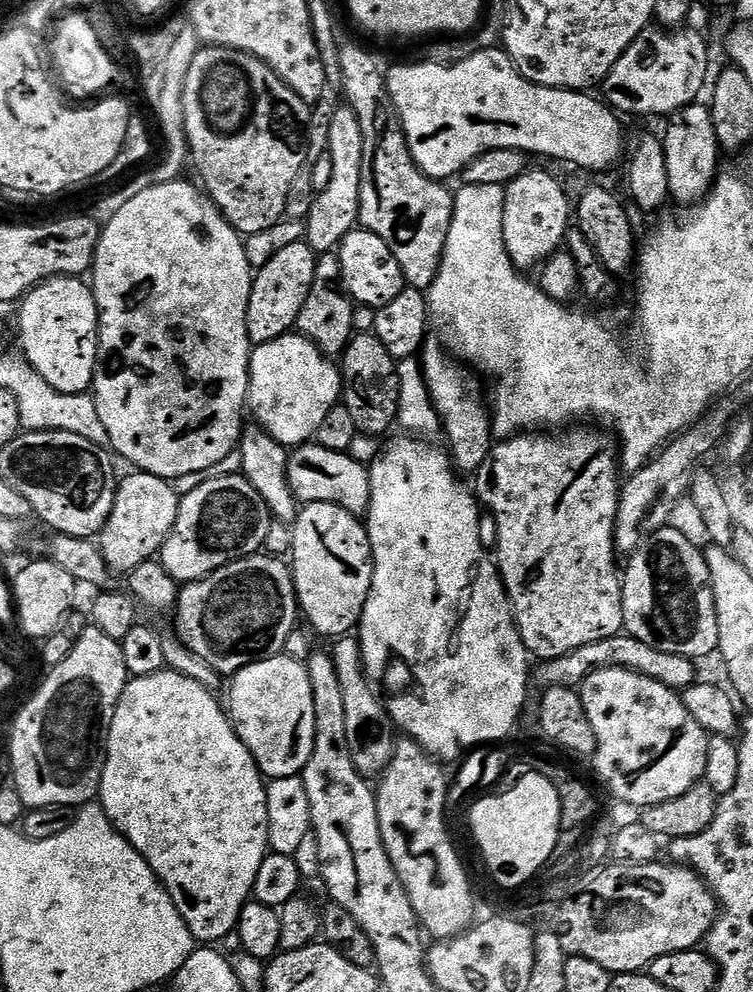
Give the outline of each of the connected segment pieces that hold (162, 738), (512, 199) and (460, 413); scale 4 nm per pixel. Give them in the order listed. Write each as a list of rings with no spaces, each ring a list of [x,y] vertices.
[[[171,670],[129,679],[122,698],[118,702],[118,710],[114,710],[114,718],[110,722],[108,749],[104,755],[104,769],[98,793],[98,802],[106,810],[110,822],[130,842],[130,846],[134,846],[134,850],[138,850],[138,854],[142,854],[142,858],[146,858],[146,862],[170,894],[174,906],[178,906],[178,914],[182,914],[193,941],[204,946],[215,945],[231,932],[235,932],[240,912],[253,895],[259,868],[262,866],[265,856],[270,852],[265,777],[262,775],[260,767],[256,765],[256,760],[250,754],[248,747],[236,737],[236,730],[232,727],[232,721],[227,711],[222,707],[221,701],[219,704],[212,696],[215,695],[198,682]]]
[[[529,170],[521,174],[517,180],[510,182],[504,189],[504,241],[506,242],[505,252],[510,254],[513,264],[521,270],[539,269],[545,260],[549,260],[555,252],[561,251],[565,243],[565,237],[570,229],[570,221],[574,216],[573,205],[568,205],[568,196],[564,188],[548,172],[535,172]]]
[[[429,339],[422,349],[422,371],[428,397],[440,415],[443,435],[448,435],[447,447],[457,473],[475,474],[494,447],[490,408],[485,397],[484,400],[480,397],[480,384],[471,376],[473,373],[459,359],[446,354],[441,341],[436,340]]]

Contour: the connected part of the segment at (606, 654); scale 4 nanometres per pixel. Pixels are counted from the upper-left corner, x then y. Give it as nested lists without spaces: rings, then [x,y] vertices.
[[[621,634],[614,638],[602,638],[602,642],[590,642],[590,646],[582,646],[562,658],[543,661],[540,669],[535,669],[534,680],[540,683],[541,689],[545,688],[576,688],[583,684],[587,676],[599,668],[625,668],[631,672],[642,674],[646,678],[654,678],[654,682],[662,682],[671,692],[681,694],[697,683],[697,666],[691,659],[682,654],[663,653],[653,646],[646,646],[638,638]]]

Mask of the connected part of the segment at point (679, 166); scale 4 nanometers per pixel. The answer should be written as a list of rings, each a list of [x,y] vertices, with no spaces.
[[[704,102],[687,104],[667,117],[666,124],[668,129],[662,132],[662,139],[666,154],[666,178],[670,178],[669,197],[680,204],[695,205],[707,197],[721,167],[722,149],[714,130],[711,107]]]

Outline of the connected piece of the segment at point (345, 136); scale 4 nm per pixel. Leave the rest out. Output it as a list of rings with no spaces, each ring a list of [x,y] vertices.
[[[347,106],[337,107],[330,118],[330,134],[328,135],[328,151],[326,155],[330,162],[334,162],[332,177],[326,190],[316,193],[316,200],[304,226],[304,240],[310,245],[312,251],[317,254],[328,254],[339,249],[340,244],[346,238],[346,234],[357,227],[360,219],[360,195],[362,194],[362,150],[364,139],[362,138],[362,122],[358,122],[358,114]]]

